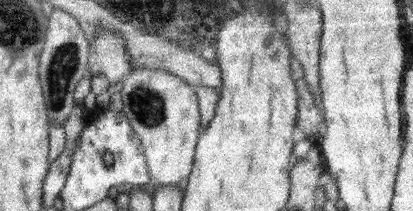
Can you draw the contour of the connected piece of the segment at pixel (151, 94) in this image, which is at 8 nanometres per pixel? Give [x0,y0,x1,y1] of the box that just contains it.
[122,68,204,186]

